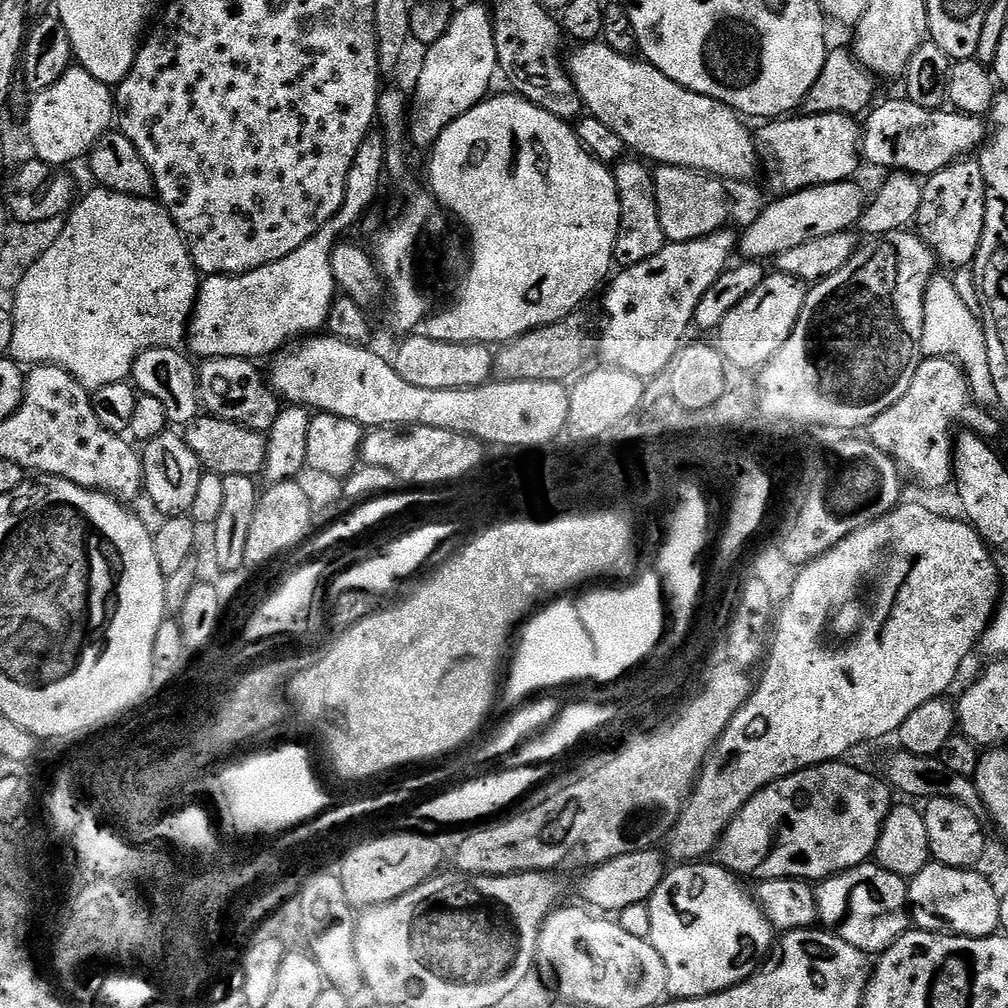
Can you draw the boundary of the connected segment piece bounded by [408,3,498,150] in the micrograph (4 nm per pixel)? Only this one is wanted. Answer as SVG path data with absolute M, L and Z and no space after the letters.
M468 4L453 11L445 33L425 51L427 54L416 82L416 102L414 98L408 135L409 143L411 141L424 150L435 144L447 124L478 106L489 95L492 79L498 76L492 13L480 4Z

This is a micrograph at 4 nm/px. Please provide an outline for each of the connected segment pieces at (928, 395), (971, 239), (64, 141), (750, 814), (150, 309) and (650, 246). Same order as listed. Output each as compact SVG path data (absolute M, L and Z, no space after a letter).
M930 356L921 359L916 367L912 369L910 386L894 406L882 410L866 425L866 438L875 448L882 450L882 454L889 456L895 462L901 473L913 476L924 488L944 488L953 483L954 473L952 471L952 453L954 451L954 431L955 424L963 426L969 432L975 432L977 436L992 438L996 428L992 425L992 420L987 416L985 409L977 404L972 398L972 391L968 385L968 380L964 376L964 371L960 365L952 360L947 360L941 356Z
M965 158L938 170L923 181L920 201L914 221L915 231L921 240L928 243L928 249L936 255L941 265L949 264L949 269L967 268L978 254L978 242L982 238L984 225L984 179L979 159Z
M79 66L68 68L54 86L35 93L31 99L28 140L36 151L35 159L49 166L83 161L114 124L113 89Z
M829 762L803 768L754 794L754 798L742 806L727 830L720 835L720 843L714 849L715 863L727 868L737 878L749 876L752 882L774 878L823 882L837 872L869 863L882 834L882 826L894 807L893 793L879 775L871 776L852 764L844 763L848 762Z
M93 187L89 196L81 195L72 211L67 213L66 223L62 232L48 248L27 269L16 290L16 301L12 313L12 347L11 355L21 365L35 366L38 364L57 364L74 377L82 387L95 390L102 386L110 386L119 380L127 381L132 375L132 364L146 350L151 348L176 348L185 339L188 321L192 318L192 310L196 305L196 294L202 283L198 269L188 253L188 246L183 236L176 229L172 215L164 209L164 205L152 198L127 196L111 192L108 188Z
M640 158L628 159L621 159L612 168L612 177L620 199L620 221L618 222L618 234L614 238L612 258L621 269L632 268L635 264L646 262L646 258L654 258L654 254L662 251L666 243L662 222L658 222L658 210L649 165Z

